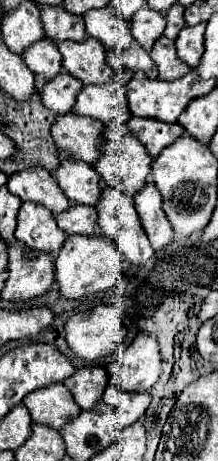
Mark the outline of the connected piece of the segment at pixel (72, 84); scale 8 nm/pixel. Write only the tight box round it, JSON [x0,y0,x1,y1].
[42,71,82,115]

